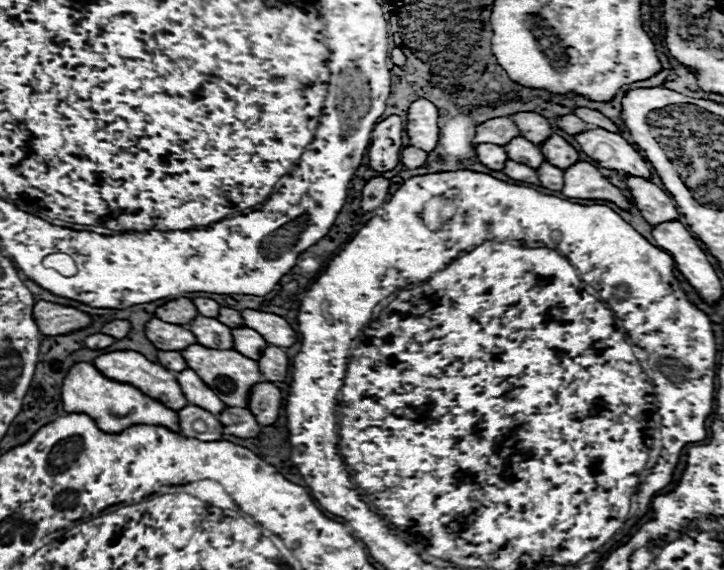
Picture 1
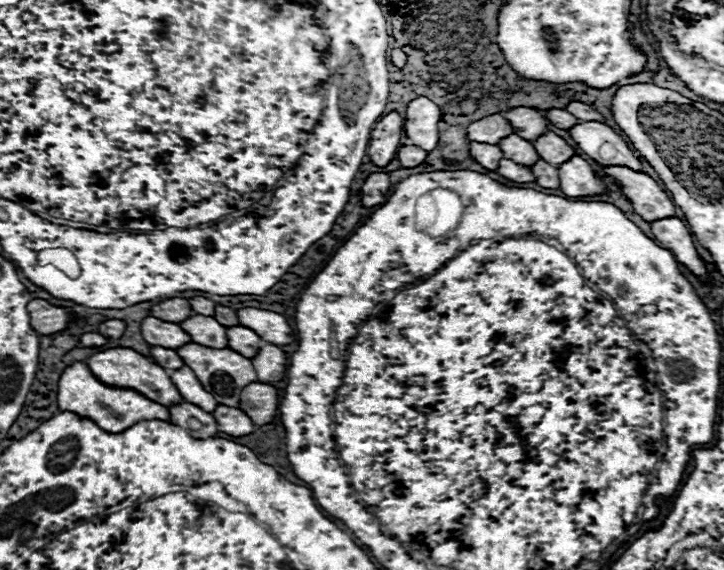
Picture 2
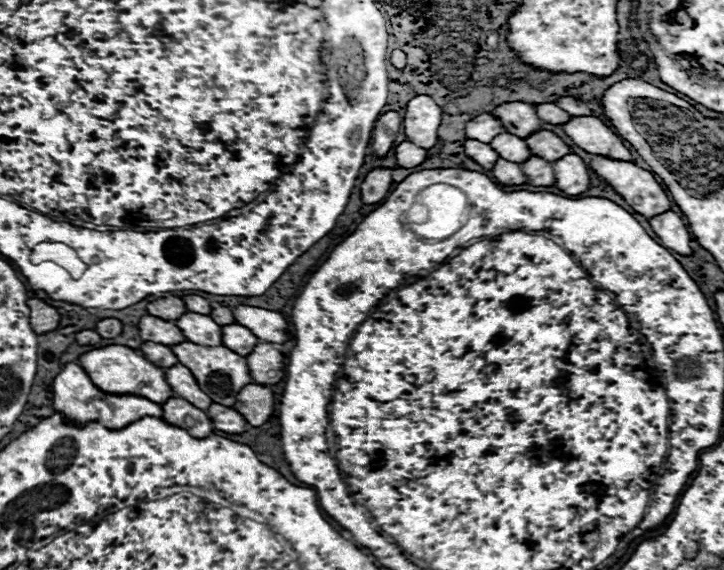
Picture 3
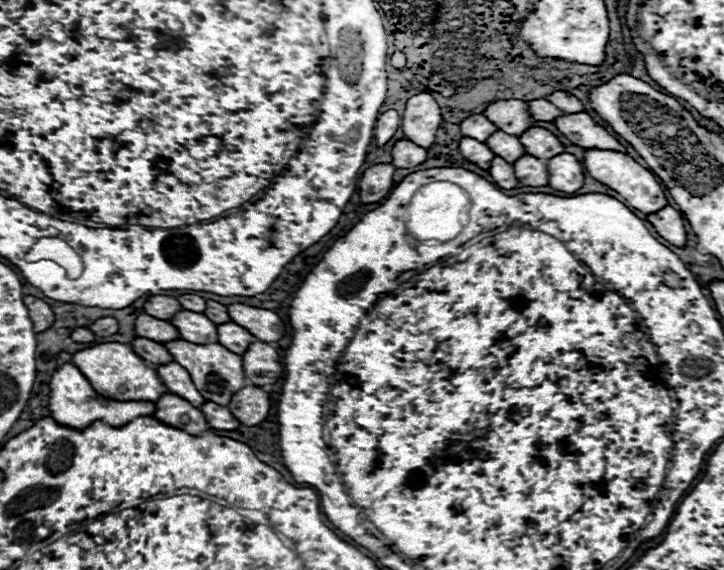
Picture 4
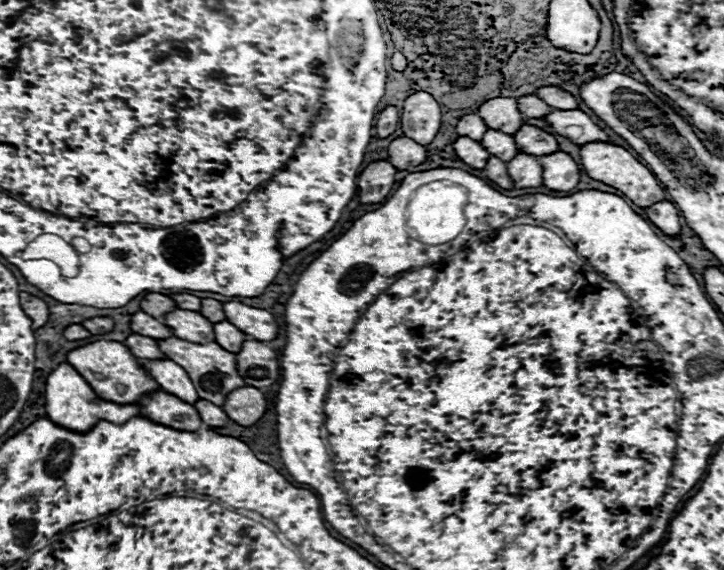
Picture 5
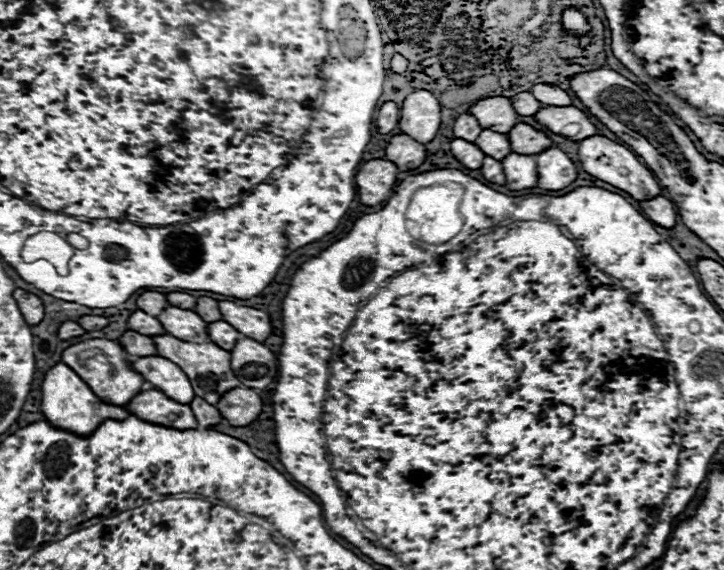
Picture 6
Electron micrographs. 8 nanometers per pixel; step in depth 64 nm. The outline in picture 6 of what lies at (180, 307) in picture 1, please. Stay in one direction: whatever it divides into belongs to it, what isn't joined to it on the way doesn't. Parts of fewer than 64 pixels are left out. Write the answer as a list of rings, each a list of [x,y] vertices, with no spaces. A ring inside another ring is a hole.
[[[144,292],[138,300],[136,300],[138,308],[150,316],[158,316],[162,310],[166,310],[170,304],[166,302],[166,296],[160,292]]]

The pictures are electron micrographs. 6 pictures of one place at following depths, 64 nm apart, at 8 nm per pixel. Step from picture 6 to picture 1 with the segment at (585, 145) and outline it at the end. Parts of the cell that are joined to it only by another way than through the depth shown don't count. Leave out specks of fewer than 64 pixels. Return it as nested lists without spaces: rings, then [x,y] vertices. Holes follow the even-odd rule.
[[[626,176],[626,182],[628,182],[634,204],[638,206],[640,214],[648,224],[658,226],[662,222],[680,218],[672,198],[668,198],[666,192],[662,192],[654,182],[642,180],[636,176]]]

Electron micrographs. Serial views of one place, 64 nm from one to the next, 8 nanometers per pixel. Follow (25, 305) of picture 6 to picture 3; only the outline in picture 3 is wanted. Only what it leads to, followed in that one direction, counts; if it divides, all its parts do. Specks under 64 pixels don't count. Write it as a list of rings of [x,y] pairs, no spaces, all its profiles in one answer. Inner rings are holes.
[[[30,298],[28,308],[30,308],[30,326],[34,328],[34,332],[46,334],[46,332],[52,332],[58,328],[60,312],[54,306],[50,306],[38,298]]]

